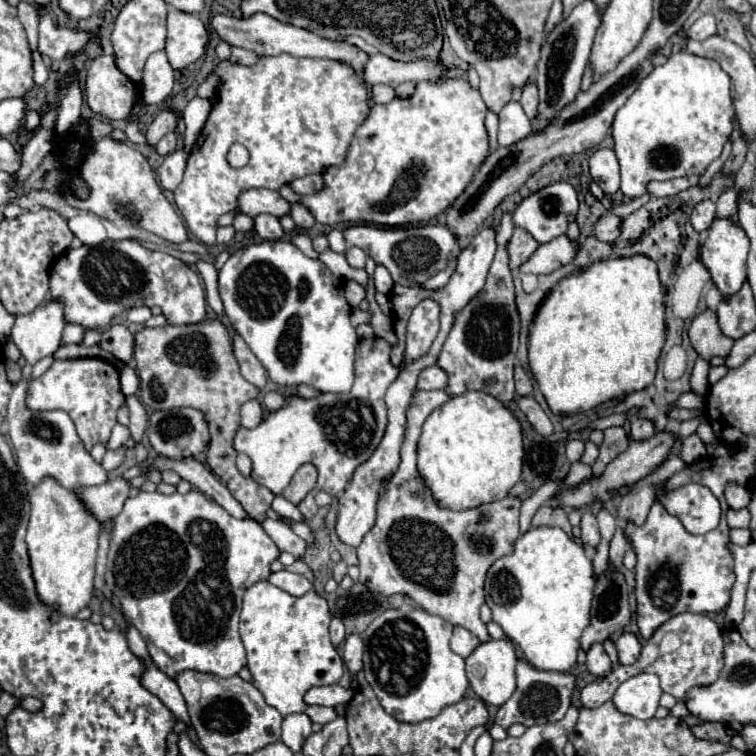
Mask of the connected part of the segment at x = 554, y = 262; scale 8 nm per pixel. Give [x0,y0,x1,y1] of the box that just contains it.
[522,235,580,275]

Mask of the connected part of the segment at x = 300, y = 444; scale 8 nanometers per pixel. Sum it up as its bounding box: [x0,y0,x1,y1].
[234,337,398,497]

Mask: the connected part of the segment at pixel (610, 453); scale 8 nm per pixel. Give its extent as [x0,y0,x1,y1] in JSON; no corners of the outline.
[592,427,628,477]

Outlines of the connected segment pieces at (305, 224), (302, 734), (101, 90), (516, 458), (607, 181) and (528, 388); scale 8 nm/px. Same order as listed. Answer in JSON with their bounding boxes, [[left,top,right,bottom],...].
[[290,203,316,231],[282,713,312,753],[84,55,140,121],[418,391,524,509],[590,147,620,193],[514,365,532,395]]

